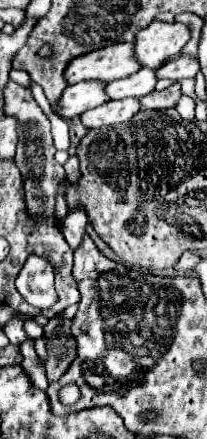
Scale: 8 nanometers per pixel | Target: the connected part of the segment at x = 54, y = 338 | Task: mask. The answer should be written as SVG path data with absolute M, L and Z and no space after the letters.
M56 313L44 325L44 339L48 347L48 359L44 361L44 369L50 383L60 379L76 359L76 341L70 333L70 327L72 319L66 319L62 313Z

